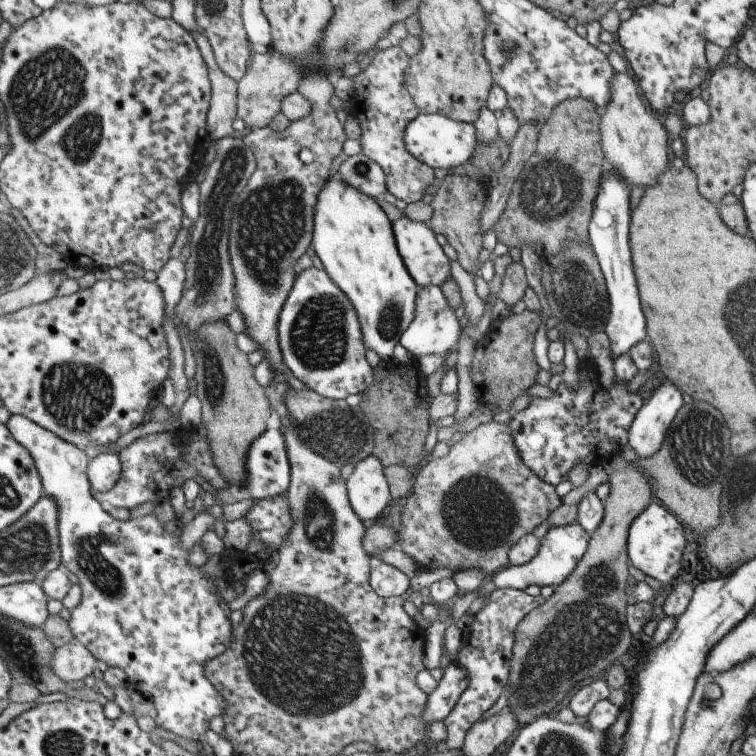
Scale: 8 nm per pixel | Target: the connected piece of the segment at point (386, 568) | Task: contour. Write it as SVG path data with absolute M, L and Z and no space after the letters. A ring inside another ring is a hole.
M373 560L372 588L384 598L407 597L410 592L410 577L395 566L389 566L387 562Z

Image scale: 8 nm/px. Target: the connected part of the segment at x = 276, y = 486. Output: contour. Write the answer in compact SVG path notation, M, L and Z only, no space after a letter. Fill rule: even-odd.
M280 429L268 430L248 453L248 484L239 495L251 495L257 501L269 501L285 495L292 482L288 447Z

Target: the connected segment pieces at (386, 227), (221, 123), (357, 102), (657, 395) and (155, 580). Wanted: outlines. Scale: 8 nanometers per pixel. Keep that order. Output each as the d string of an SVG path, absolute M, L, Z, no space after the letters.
M333 176L320 193L312 244L316 255L324 264L324 270L332 276L333 282L348 295L351 303L356 307L367 348L375 351L381 360L393 361L393 352L397 344L400 344L401 336L414 320L419 286L413 280L401 257L393 224L383 212L383 208L375 202L375 198L370 198L344 184L339 176Z
M203 30L192 32L201 53L208 62L212 79L212 106L208 115L208 132L215 141L229 137L233 130L233 120L237 116L237 82L226 76L216 62L212 45Z
M395 43L379 51L370 65L353 78L354 93L349 101L353 114L362 128L362 153L383 168L388 191L405 203L421 201L429 186L435 182L435 170L420 162L405 143L408 127L420 116L420 111L406 87L411 58Z
M669 379L650 392L628 430L628 444L638 458L652 457L663 444L669 422L681 408L681 390Z
M13 415L6 425L12 431L13 437L23 446L27 447L31 452L33 459L36 460L36 466L40 472L41 479L44 482L44 490L47 496L52 497L60 504L60 546L62 549L62 564L79 579L82 596L80 604L69 611L71 614L69 627L73 632L75 642L80 642L95 656L95 659L109 667L117 667L122 669L127 675L128 684L133 686L140 694L147 699L153 700L156 710L158 711L157 719L155 719L158 729L165 733L175 732L183 738L191 738L191 740L200 741L208 733L211 720L215 716L223 716L228 708L226 696L211 682L205 675L206 663L212 659L217 659L219 655L224 654L234 640L234 630L231 628L231 604L227 600L221 598L217 584L213 578L209 578L203 570L190 564L190 552L183 548L183 542L179 536L173 536L165 524L154 516L143 518L135 518L135 520L115 520L109 512L105 512L105 508L94 498L92 484L88 478L88 467L91 459L83 452L82 448L72 443L63 441L52 431L37 425L33 420L22 415Z

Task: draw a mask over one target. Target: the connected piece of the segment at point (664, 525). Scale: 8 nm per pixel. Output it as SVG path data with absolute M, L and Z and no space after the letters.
M655 501L651 502L632 522L628 531L629 565L640 570L644 575L654 578L661 583L661 586L665 585L679 570L685 544L687 544L685 530L677 522L677 518L671 516L667 510L663 510L663 506L655 504Z

